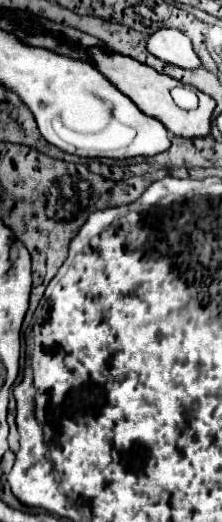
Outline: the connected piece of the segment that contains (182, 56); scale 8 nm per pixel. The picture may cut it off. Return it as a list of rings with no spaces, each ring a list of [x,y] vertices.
[[[163,29],[149,37],[147,49],[159,57],[161,61],[167,61],[171,65],[177,65],[181,69],[197,69],[201,67],[199,55],[193,51],[191,41],[175,29]]]

